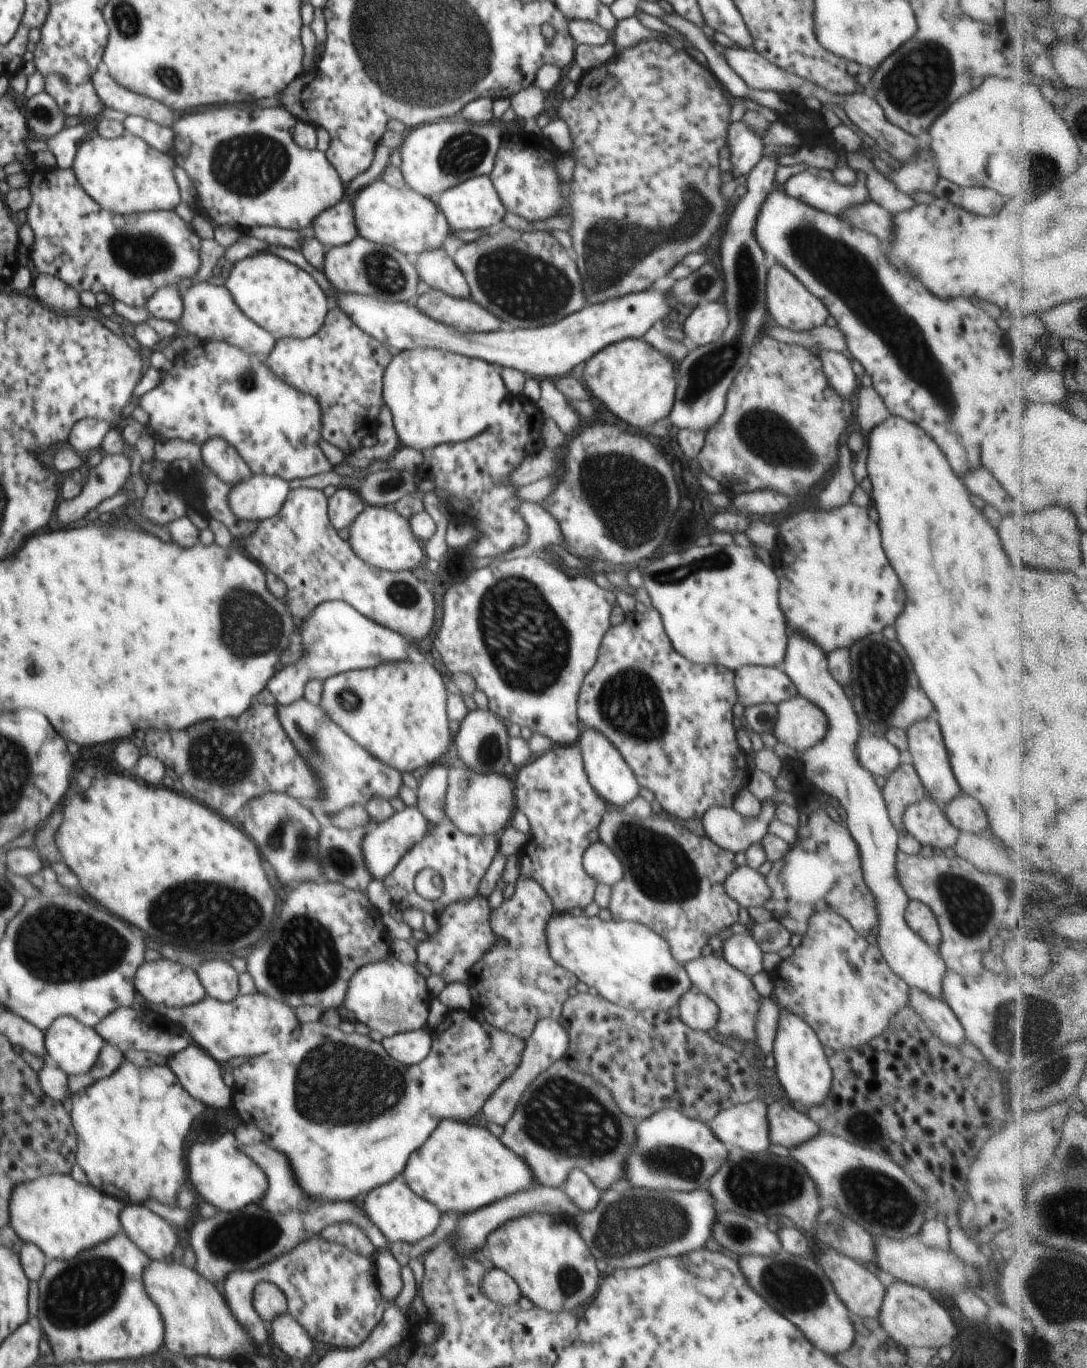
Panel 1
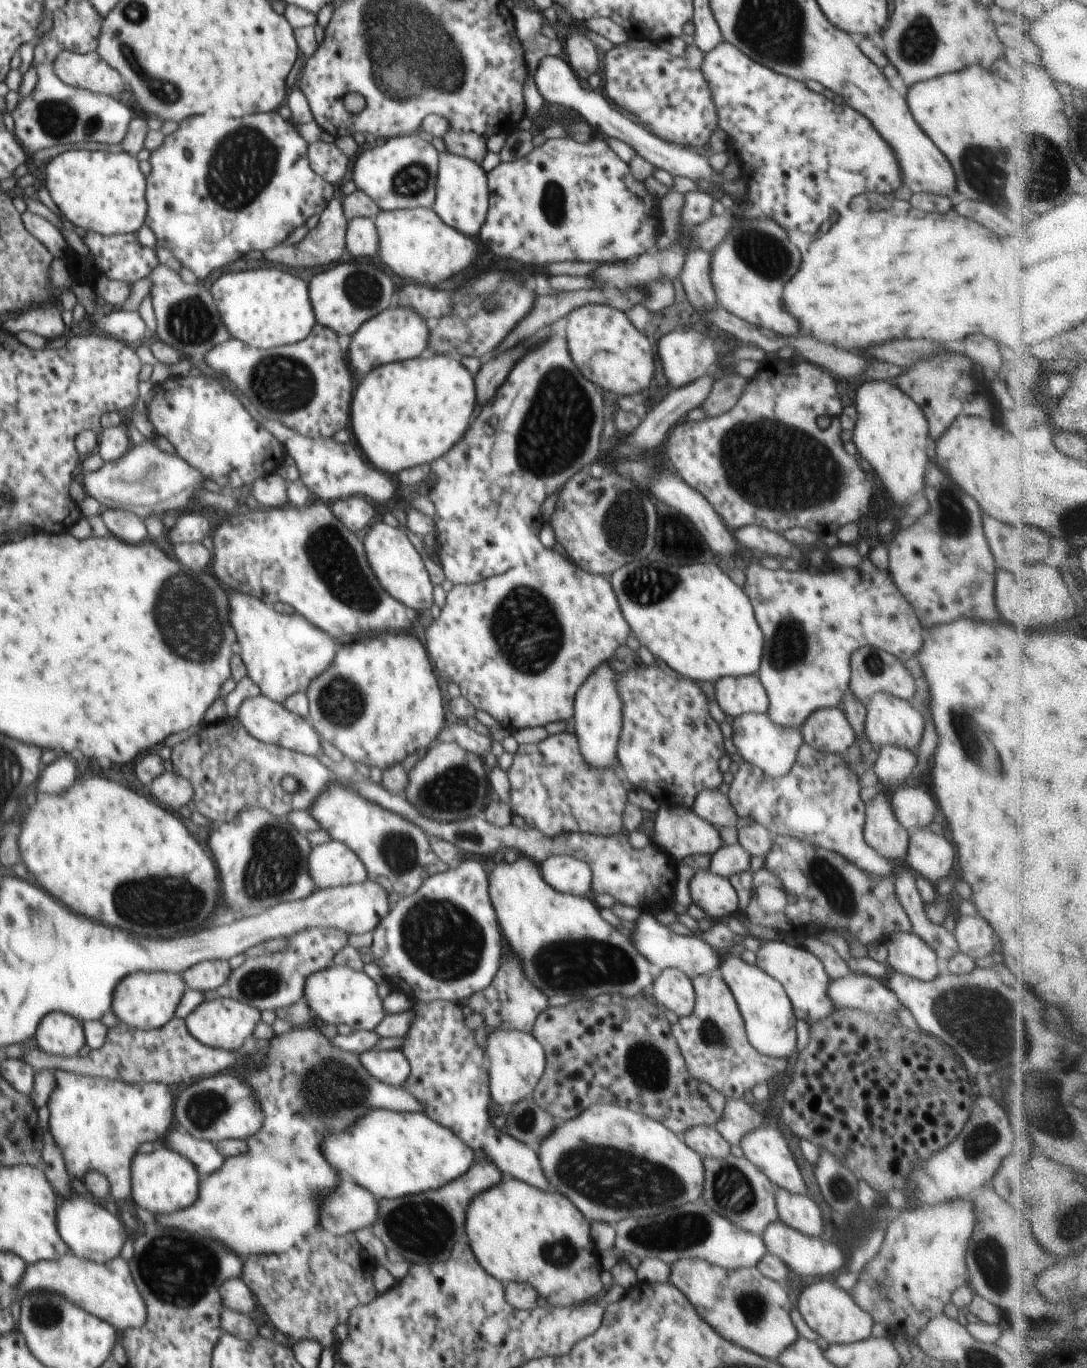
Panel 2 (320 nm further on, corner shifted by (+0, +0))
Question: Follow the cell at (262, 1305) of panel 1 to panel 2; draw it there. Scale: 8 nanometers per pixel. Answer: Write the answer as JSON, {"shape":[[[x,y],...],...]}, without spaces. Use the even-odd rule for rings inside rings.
{"shape":[[[230,1275],[226,1277],[218,1287],[221,1303],[227,1309],[244,1313],[245,1315],[254,1315],[254,1298],[248,1286],[240,1280],[240,1276]]]}

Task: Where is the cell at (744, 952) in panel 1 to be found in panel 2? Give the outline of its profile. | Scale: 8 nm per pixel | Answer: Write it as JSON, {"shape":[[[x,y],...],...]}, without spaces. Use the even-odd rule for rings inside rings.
{"shape":[[[651,913],[640,915],[635,922],[634,929],[628,931],[626,936],[631,945],[641,956],[650,963],[653,976],[657,977],[664,969],[674,967],[681,970],[693,979],[695,976],[714,975],[718,973],[719,964],[723,956],[718,955],[712,945],[699,936],[693,936],[690,932],[680,935],[662,925]]]}

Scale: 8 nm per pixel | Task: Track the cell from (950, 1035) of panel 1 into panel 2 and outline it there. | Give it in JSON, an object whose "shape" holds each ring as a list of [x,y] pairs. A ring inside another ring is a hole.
{"shape":[[[860,972],[832,979],[827,988],[827,995],[835,1005],[835,1010],[850,1008],[869,1014],[884,1013],[896,1016],[894,1010],[902,1005],[887,987],[886,979]]]}

